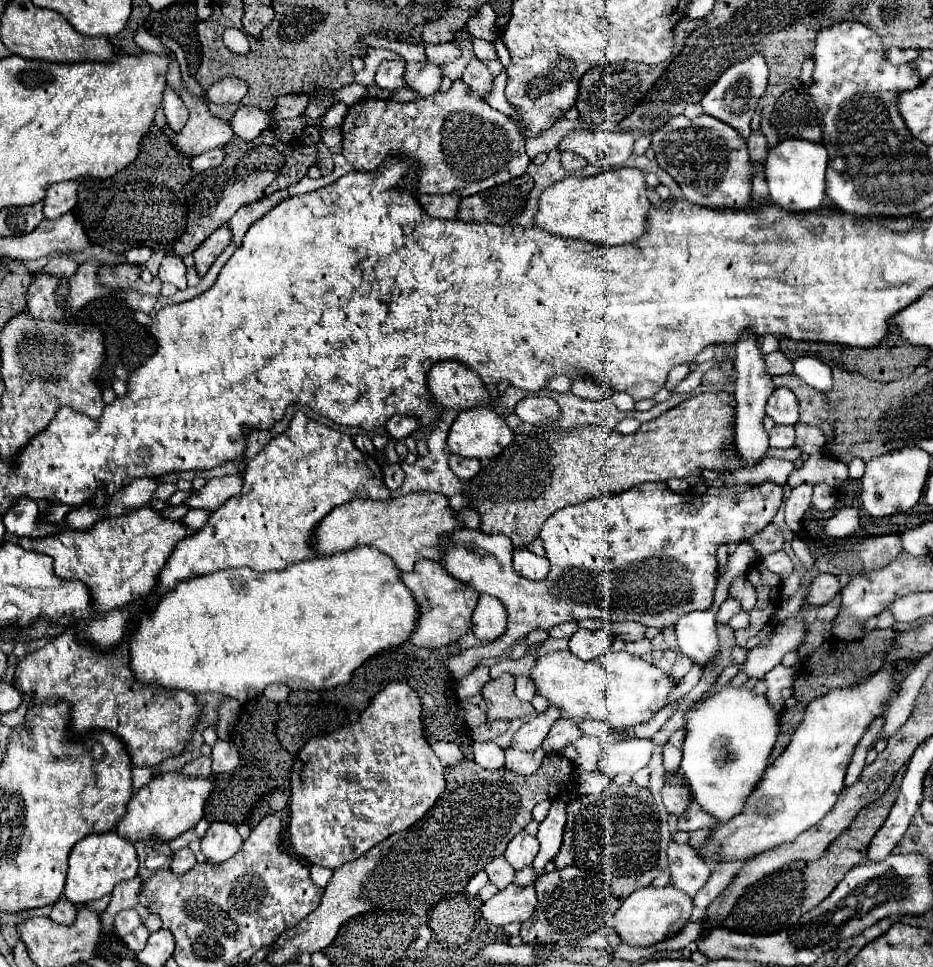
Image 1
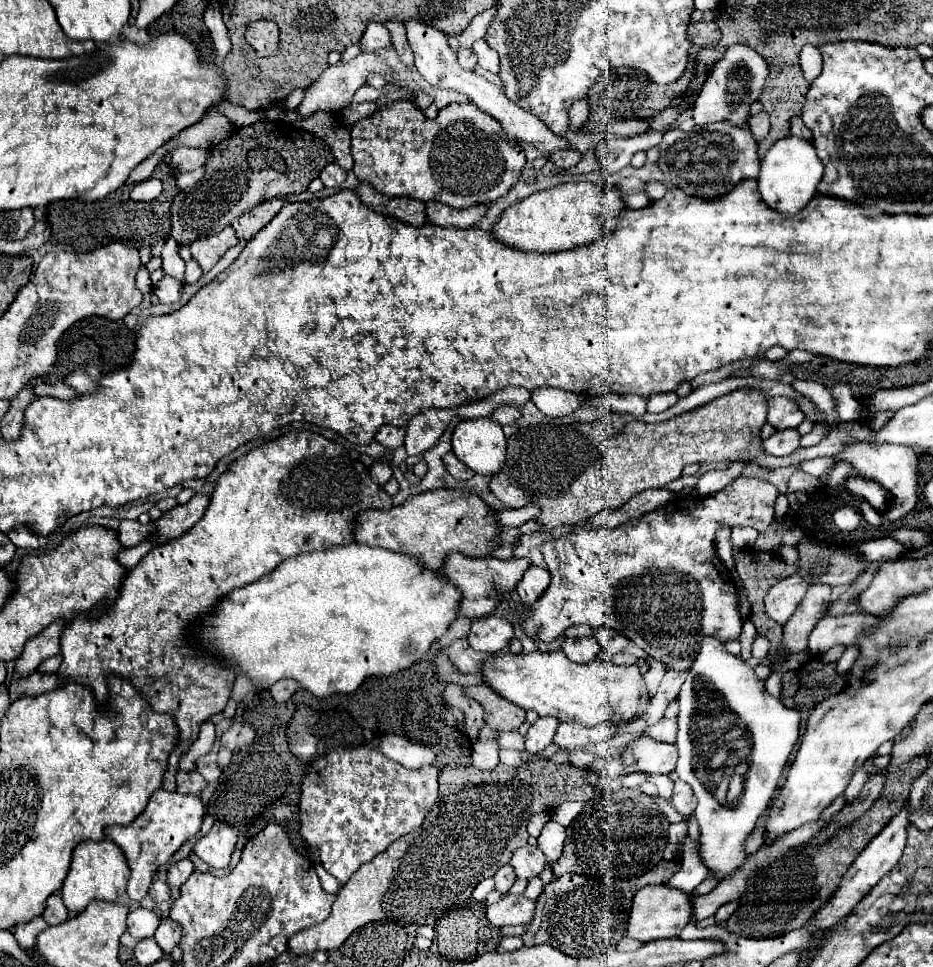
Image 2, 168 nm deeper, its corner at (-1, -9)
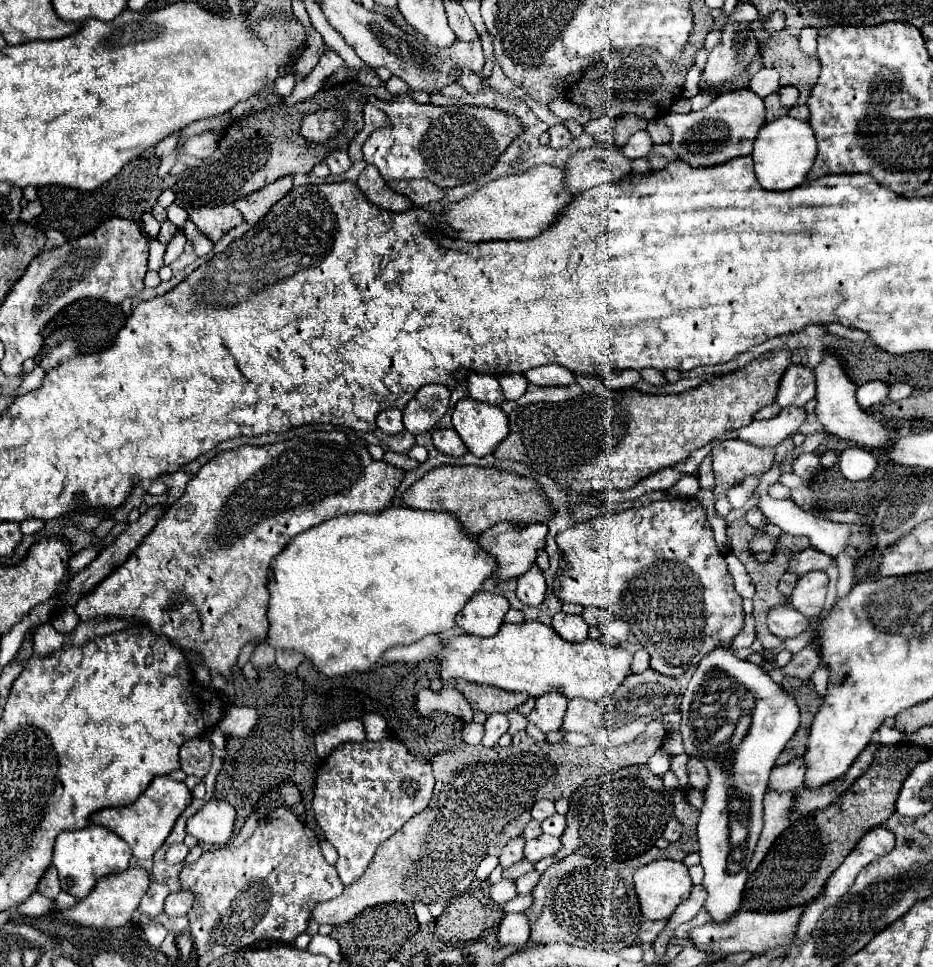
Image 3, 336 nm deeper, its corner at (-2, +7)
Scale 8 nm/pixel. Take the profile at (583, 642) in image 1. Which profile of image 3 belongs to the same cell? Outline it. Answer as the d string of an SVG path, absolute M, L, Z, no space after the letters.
M558 612L552 620L552 628L568 642L584 642L588 638L588 624L582 616L570 616Z

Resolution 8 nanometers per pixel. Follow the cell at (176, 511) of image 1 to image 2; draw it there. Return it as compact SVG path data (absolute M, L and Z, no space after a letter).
M121 520L117 538L123 548L131 548L141 544L145 540L145 534L149 534L149 524L141 526L137 520Z

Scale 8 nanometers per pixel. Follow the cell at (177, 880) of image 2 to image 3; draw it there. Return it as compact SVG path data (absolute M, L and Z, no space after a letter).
M172 844L168 850L166 850L166 862L168 864L180 864L184 862L184 858L188 856L188 846L186 844Z

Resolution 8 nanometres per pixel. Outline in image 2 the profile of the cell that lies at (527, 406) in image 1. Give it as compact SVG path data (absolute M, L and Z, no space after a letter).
M503 404L503 406L499 406L499 408L493 410L491 418L493 418L497 424L505 426L505 424L515 424L515 422L521 418L521 414L519 414L519 410L515 410L513 406Z

